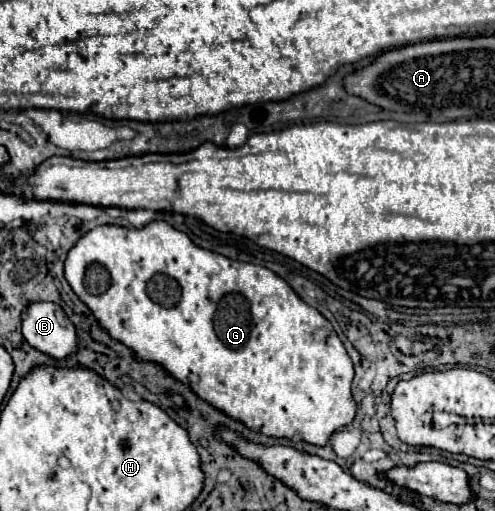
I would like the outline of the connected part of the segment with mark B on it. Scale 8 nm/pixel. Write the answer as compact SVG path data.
M32 303L24 313L22 333L34 349L56 361L78 353L76 329L56 303Z

